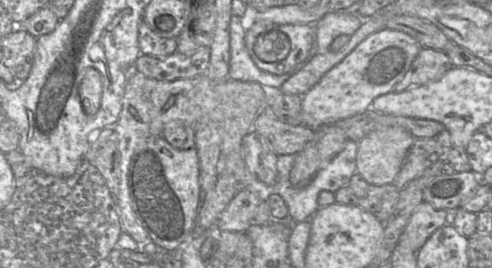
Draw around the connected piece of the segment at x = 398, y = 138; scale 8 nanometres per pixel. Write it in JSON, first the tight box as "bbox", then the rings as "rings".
{"bbox":[357,126,415,185],"rings":[[[399,126],[370,132],[358,142],[357,173],[371,185],[392,183],[414,141],[415,137]]]}

